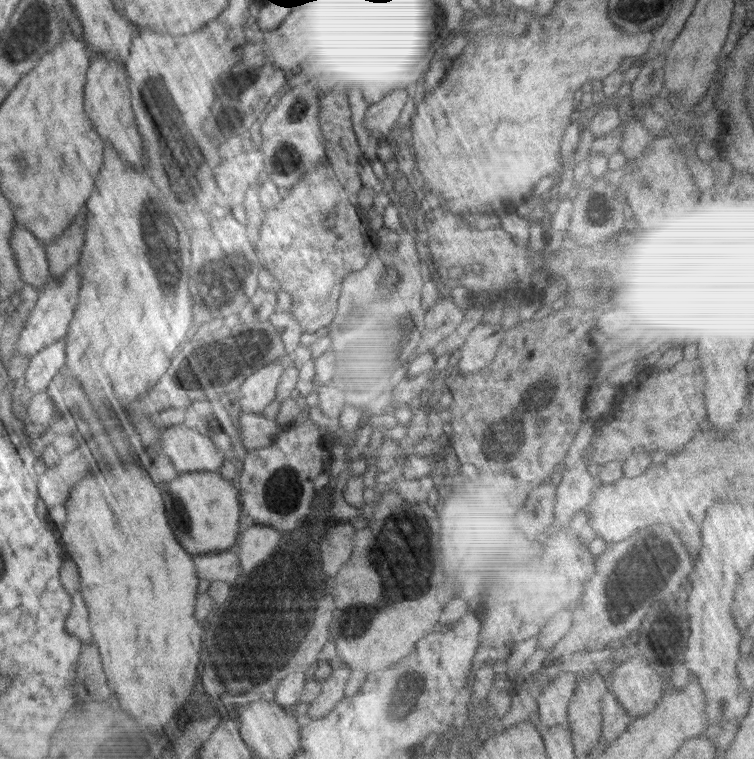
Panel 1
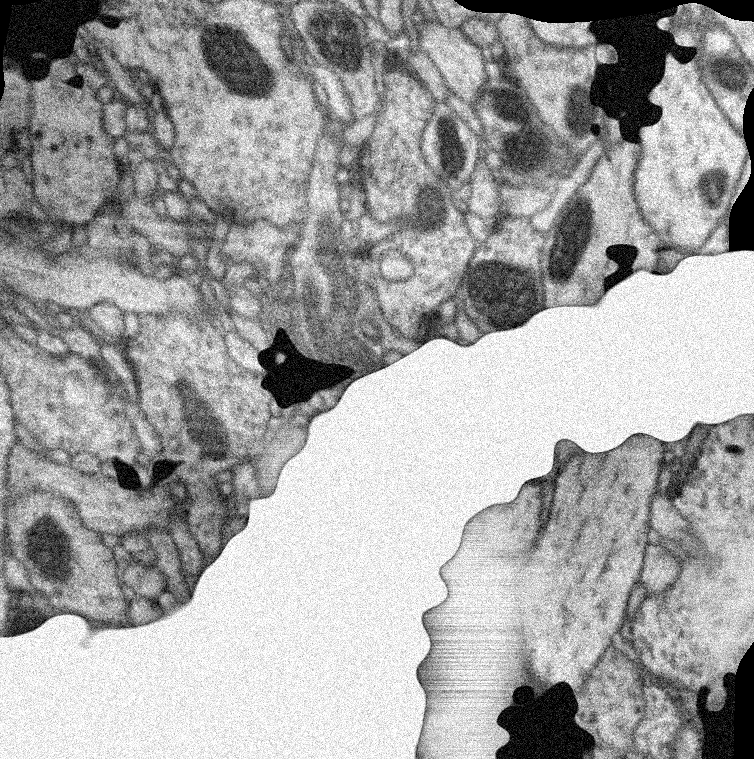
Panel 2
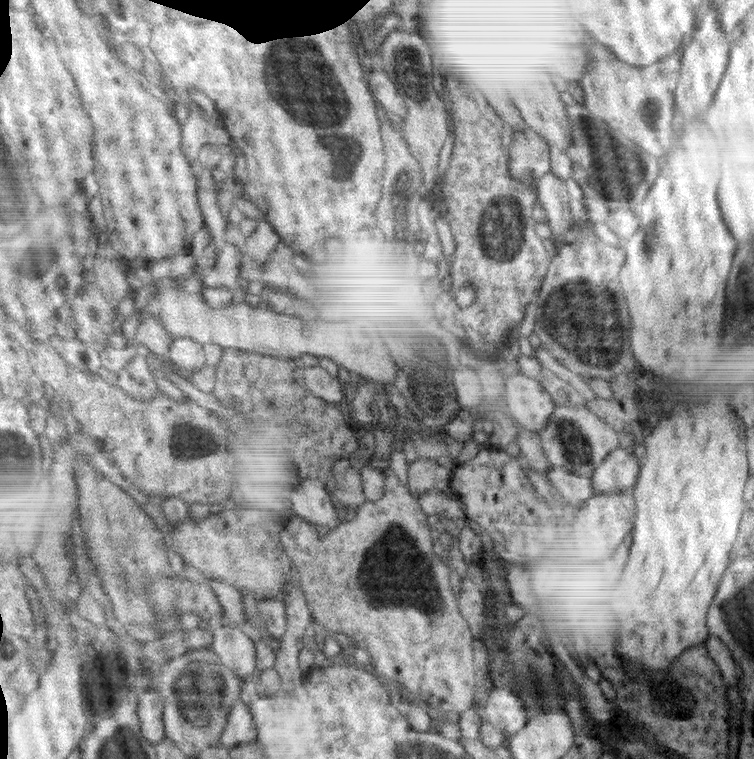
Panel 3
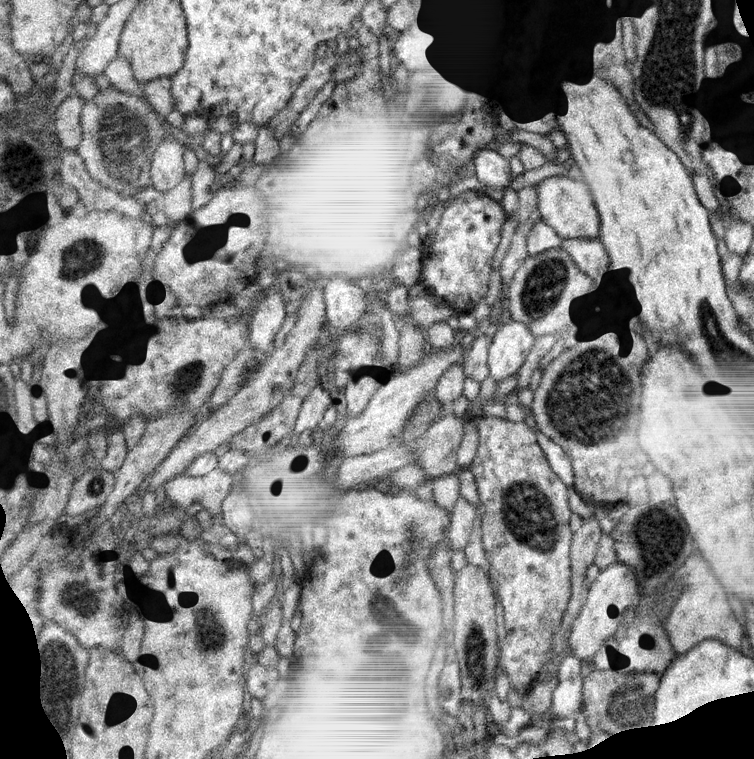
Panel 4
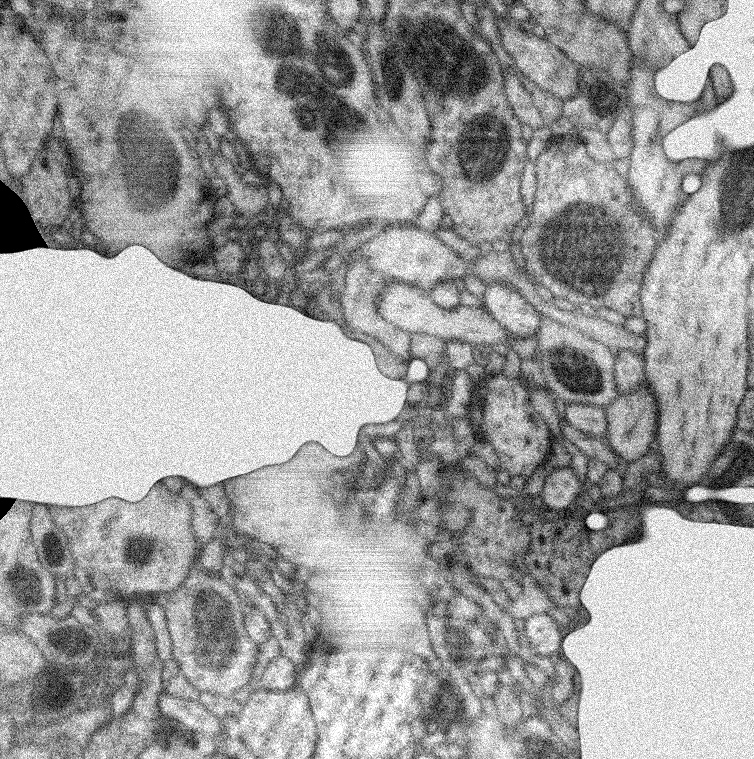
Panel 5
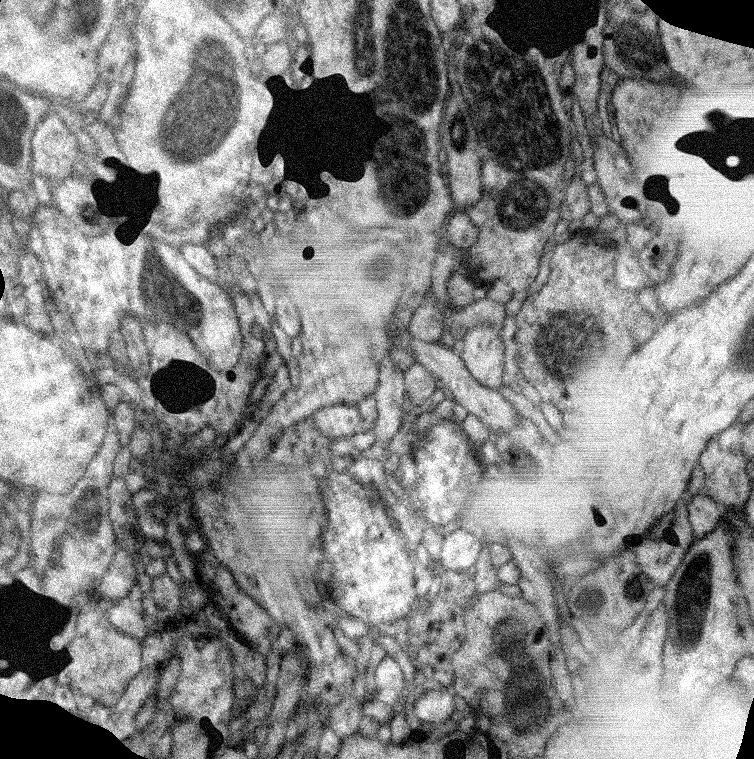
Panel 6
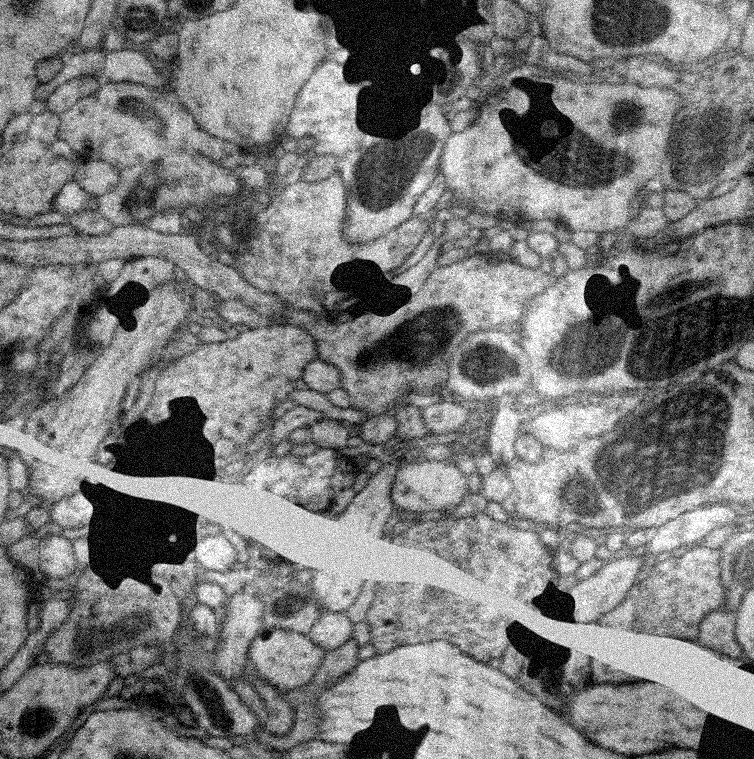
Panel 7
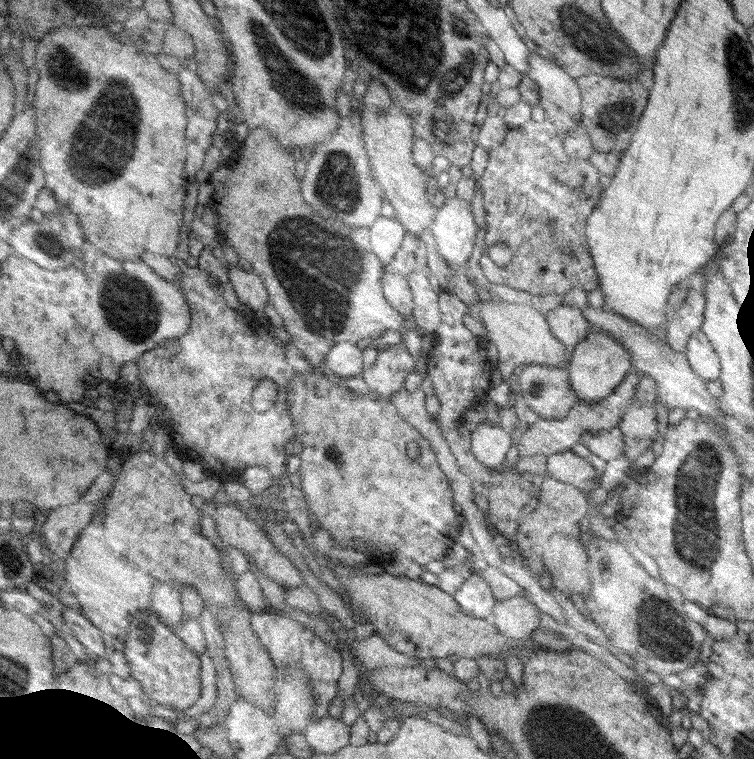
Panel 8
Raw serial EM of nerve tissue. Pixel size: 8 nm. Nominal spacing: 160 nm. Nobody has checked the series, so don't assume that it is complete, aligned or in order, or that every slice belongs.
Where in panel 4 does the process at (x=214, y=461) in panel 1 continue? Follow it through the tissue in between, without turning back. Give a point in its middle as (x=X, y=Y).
(x=590, y=254)

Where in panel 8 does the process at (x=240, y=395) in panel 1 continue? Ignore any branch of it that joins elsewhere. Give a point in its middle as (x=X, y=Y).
(x=455, y=228)

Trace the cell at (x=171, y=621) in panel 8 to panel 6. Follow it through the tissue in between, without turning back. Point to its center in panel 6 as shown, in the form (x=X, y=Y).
(x=121, y=579)

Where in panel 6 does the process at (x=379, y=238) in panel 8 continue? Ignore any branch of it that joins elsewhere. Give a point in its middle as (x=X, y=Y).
(x=427, y=325)

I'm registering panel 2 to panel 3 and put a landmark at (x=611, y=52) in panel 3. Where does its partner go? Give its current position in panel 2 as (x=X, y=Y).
(x=542, y=29)

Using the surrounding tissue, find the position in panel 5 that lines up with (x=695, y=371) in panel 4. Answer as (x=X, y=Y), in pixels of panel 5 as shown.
(x=687, y=242)

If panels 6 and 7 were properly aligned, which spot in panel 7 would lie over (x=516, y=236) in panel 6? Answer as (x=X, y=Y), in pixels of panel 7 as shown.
(x=536, y=490)

